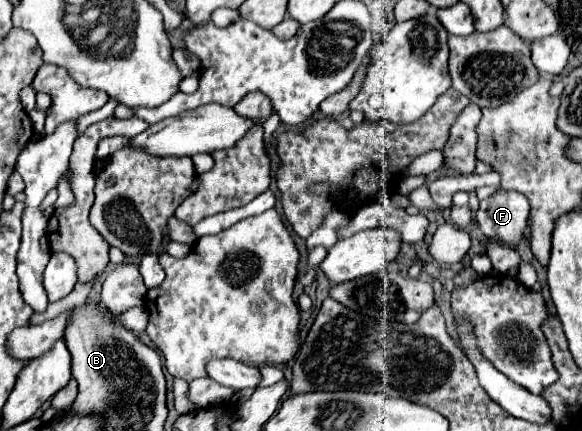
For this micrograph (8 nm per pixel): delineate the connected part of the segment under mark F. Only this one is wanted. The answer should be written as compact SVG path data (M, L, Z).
M497 190L493 196L481 200L475 218L487 238L515 248L527 228L529 202L515 190Z

